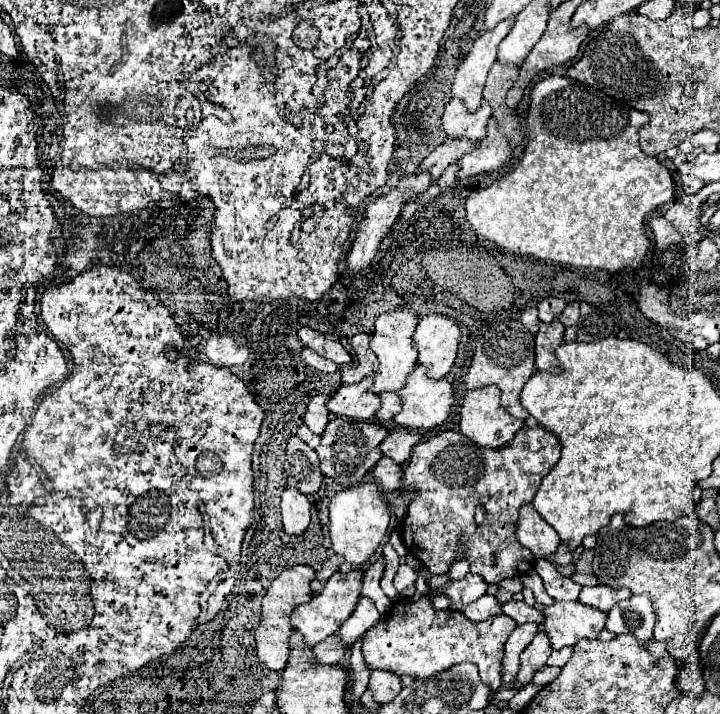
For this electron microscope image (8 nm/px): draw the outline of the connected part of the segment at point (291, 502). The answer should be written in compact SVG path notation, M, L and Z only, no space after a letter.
M286 488L284 490L280 512L282 512L282 524L284 524L286 534L298 536L308 528L310 502L300 490L296 490L296 488Z

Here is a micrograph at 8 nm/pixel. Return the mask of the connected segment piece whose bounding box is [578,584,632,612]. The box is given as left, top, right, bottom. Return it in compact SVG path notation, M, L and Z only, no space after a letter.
M592 586L592 588L582 588L580 592L580 602L584 602L586 606L592 606L592 608L598 608L602 612L610 612L612 606L616 606L620 600L626 600L630 598L632 592L630 590L614 590L614 588L608 588L608 586Z

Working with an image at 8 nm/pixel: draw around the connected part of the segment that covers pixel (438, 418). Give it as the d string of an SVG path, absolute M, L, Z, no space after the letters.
M416 366L412 370L412 374L408 376L406 386L398 392L400 400L402 400L402 410L394 416L394 424L398 428L406 428L412 432L420 432L420 430L432 430L440 424L446 422L452 402L454 402L454 390L446 380L430 380L426 376L428 366Z

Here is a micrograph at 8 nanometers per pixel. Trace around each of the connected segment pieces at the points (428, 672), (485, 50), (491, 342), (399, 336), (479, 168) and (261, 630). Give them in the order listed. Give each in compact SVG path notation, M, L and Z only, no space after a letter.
M432 590L420 600L398 596L392 600L386 620L368 630L362 642L362 654L370 670L388 670L396 676L432 678L460 662L472 662L480 670L482 682L496 692L500 688L500 662L504 656L504 644L518 626L510 616L498 614L484 622L472 622L458 610L434 610L432 600L442 594Z
M508 18L500 22L494 30L482 34L456 70L452 98L462 100L470 112L476 112L480 108L486 74L490 66L496 62L496 48L512 28L512 22L514 18Z
M498 322L484 334L474 348L472 364L464 376L466 388L480 388L488 384L496 384L502 390L502 406L508 414L512 414L518 420L526 420L528 412L520 406L520 392L528 378L534 374L534 336L518 322Z
M408 306L396 310L392 314L382 314L376 318L376 330L370 340L370 348L374 350L374 354L380 360L380 366L374 374L374 382L370 386L370 390L374 394L398 392L404 386L410 370L416 366L416 346L412 342L412 332L416 328L416 322L418 322L418 318Z
M488 122L488 136L478 142L478 146L462 156L458 160L458 174L456 174L456 180L462 180L462 178L472 178L472 176L478 176L478 174L492 174L492 172L498 172L508 160L512 158L512 150L508 146L508 142L504 142L504 136L496 130L496 122Z
M292 566L284 570L268 588L264 600L262 600L262 620L260 626L256 628L256 654L258 660L264 662L270 670L284 670L286 660L288 660L288 638L292 634L290 626L290 614L296 606L308 602L312 598L310 582L314 580L316 572L310 566Z

